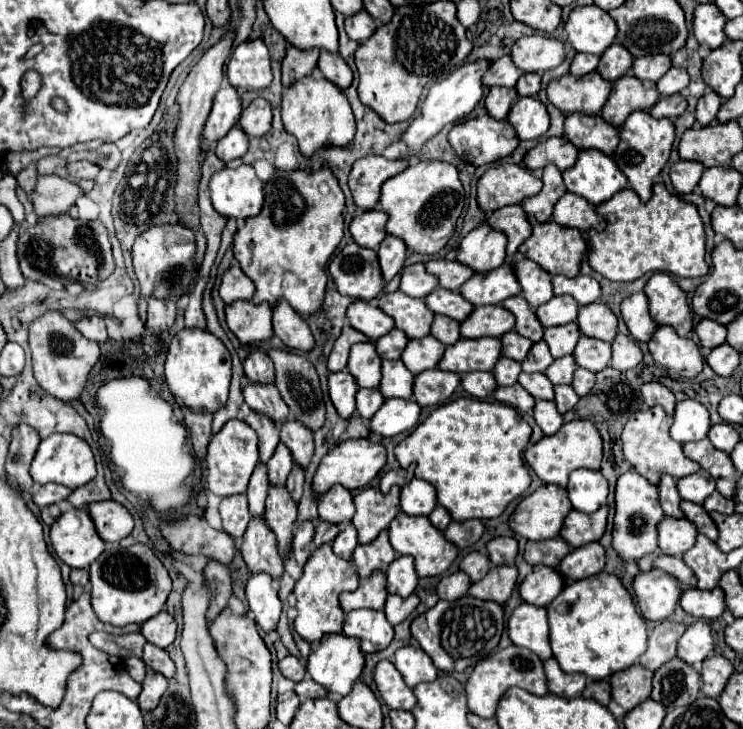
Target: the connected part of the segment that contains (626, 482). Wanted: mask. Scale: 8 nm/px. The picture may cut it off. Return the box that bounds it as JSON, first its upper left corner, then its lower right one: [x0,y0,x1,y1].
[613,471,665,561]

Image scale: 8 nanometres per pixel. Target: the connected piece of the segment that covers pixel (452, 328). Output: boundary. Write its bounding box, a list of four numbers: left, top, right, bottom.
[431,315,461,345]

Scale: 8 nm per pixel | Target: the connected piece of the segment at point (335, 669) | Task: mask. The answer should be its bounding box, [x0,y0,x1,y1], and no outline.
[307,633,365,695]

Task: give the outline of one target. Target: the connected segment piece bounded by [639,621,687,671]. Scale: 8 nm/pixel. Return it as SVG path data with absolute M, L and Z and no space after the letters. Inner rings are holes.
M675 621L659 623L651 633L649 647L641 655L639 663L651 671L657 671L661 665L671 661L677 655L677 641L685 629L687 629L685 625L675 623Z

